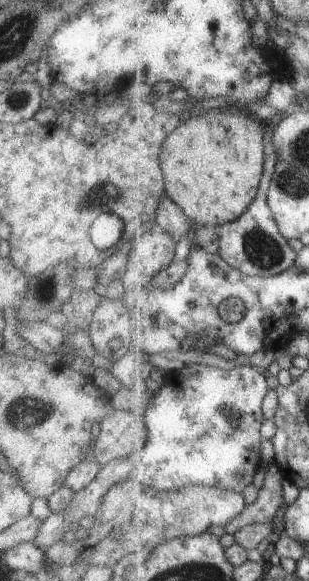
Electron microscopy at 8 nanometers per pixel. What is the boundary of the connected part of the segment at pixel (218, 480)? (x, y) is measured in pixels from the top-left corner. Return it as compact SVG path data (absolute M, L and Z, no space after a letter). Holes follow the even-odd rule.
M188 364L181 370L160 375L154 389L139 397L145 407L149 440L144 451L109 461L94 481L74 493L71 504L62 513L51 513L38 528L32 543L46 550L62 540L70 525L87 515L95 515L101 497L118 482L146 483L159 490L179 490L189 485L218 486L246 491L254 483L262 460L262 425L266 423L265 399L270 393L268 373L256 366L238 366L232 370L203 364ZM225 408L231 408L241 422L235 422Z

